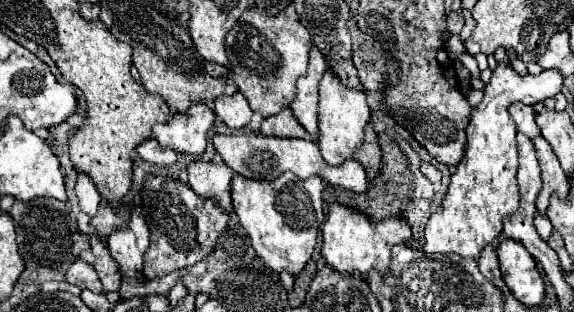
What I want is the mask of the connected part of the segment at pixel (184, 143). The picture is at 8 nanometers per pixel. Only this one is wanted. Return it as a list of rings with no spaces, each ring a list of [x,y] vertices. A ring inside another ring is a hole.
[[[195,103],[185,115],[173,115],[167,125],[155,125],[155,139],[177,153],[201,155],[207,147],[209,131],[215,125],[215,113],[205,103]]]

